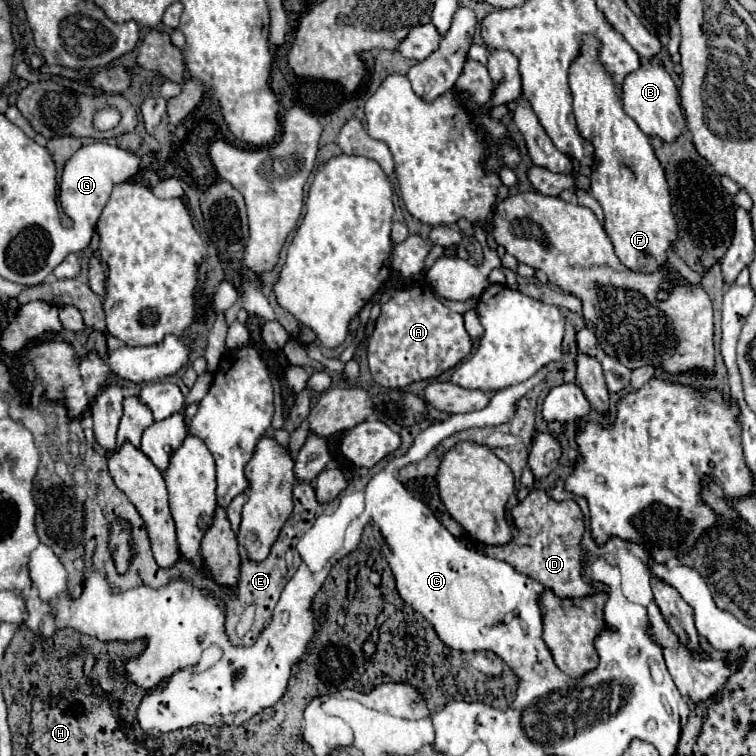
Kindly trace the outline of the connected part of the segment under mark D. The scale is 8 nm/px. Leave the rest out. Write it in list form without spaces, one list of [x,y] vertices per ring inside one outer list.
[[[530,491],[524,501],[512,509],[518,537],[504,547],[484,547],[490,557],[502,559],[516,571],[540,581],[558,597],[586,597],[594,593],[594,585],[582,577],[582,567],[588,563],[580,541],[584,535],[584,515],[576,501],[554,501],[548,491]]]

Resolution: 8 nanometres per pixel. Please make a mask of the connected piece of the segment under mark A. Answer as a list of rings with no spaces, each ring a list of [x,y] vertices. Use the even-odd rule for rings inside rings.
[[[425,284],[399,287],[382,305],[374,333],[368,339],[368,367],[374,383],[386,389],[402,389],[414,381],[434,379],[456,367],[472,349],[464,319],[452,313]]]

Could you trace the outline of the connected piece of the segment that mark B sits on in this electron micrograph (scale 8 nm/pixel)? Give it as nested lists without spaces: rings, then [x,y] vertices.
[[[656,57],[650,61],[644,61],[636,71],[626,75],[622,83],[622,105],[626,115],[632,117],[648,137],[660,137],[670,143],[686,131],[684,115],[678,101],[678,89],[672,77],[668,75],[666,67]]]

